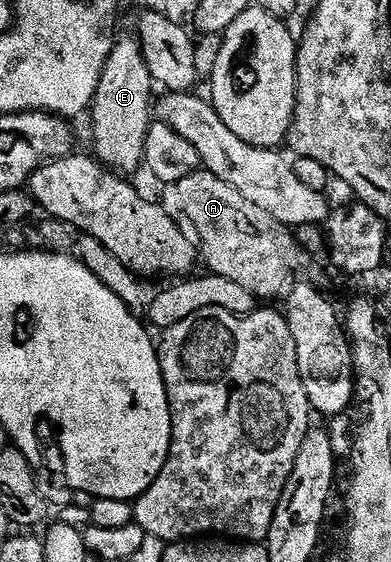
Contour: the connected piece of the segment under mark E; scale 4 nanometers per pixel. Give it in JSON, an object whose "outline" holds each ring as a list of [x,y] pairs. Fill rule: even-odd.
{"outline":[[[130,37],[112,42],[91,106],[92,156],[106,169],[118,175],[130,175],[129,173],[135,172],[137,168],[142,168],[145,159],[145,136],[151,124],[151,98],[154,96],[153,89],[155,90],[153,76],[151,71],[147,71],[147,63],[141,55],[141,46]]]}

